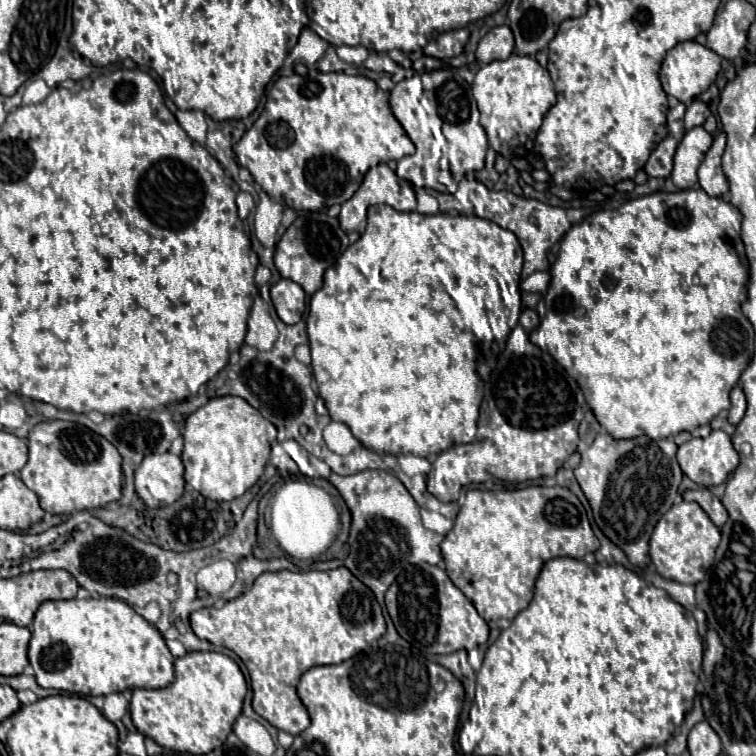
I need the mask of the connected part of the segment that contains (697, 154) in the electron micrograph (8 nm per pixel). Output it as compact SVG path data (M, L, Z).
M695 127L685 133L681 139L675 157L671 177L679 189L691 189L697 183L697 169L703 163L707 149L711 147L713 135L709 135L703 127Z

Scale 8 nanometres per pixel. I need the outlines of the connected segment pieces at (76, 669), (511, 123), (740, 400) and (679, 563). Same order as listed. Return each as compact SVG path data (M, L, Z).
M97 597L97 599L67 599L67 601L45 601L33 619L29 663L35 671L35 679L45 689L57 689L77 695L109 695L125 689L159 689L173 681L173 655L169 653L161 633L147 623L135 609L119 599Z
M513 53L509 59L483 65L475 75L471 91L481 113L481 125L495 153L507 159L529 157L543 115L555 103L555 87L547 69L543 69L533 57Z
M737 385L737 387L733 387L733 391L731 391L731 409L729 409L729 423L731 423L731 425L739 425L739 421L741 421L743 415L745 415L745 407L747 407L745 393L743 393L743 389Z
M681 501L673 505L655 525L655 531L651 535L649 555L661 577L695 585L703 581L705 573L713 565L719 541L721 541L721 533L715 527L715 523L707 517L707 513L701 509L701 505Z

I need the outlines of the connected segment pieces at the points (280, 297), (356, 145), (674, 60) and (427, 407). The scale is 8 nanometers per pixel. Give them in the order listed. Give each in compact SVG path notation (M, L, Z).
M281 279L279 283L275 283L271 287L271 301L283 323L295 325L301 321L305 313L305 291L297 283L289 279Z
M293 73L279 77L267 93L267 103L253 127L233 147L237 163L253 175L255 183L275 201L295 211L317 211L321 207L341 205L361 185L369 167L387 161L399 161L415 153L415 145L395 119L389 97L375 81L361 75L345 73L309 73L305 77Z
M685 41L685 43L675 45L667 53L667 57L661 65L661 71L659 71L659 79L661 79L663 91L669 97L675 97L681 103L691 103L697 95L701 95L703 91L709 89L709 85L715 81L719 69L721 69L721 57L717 53L713 53L711 49L707 49L695 41Z
M388 205L369 207L367 216L367 227L364 235L362 234L359 241L355 241L353 245L349 245L345 249L343 261L339 261L339 265L333 265L325 271L323 287L311 297L311 303L309 303L307 335L309 335L311 350L312 374L317 393L323 397L331 419L345 423L351 429L351 433L361 441L361 445L365 445L367 449L385 451L391 455L411 453L411 455L419 455L419 457L429 457L429 455L435 455L435 453L449 449L451 445L475 443L484 439L491 440L493 427L488 427L488 423L484 419L479 419L480 406L484 397L484 381L490 379L491 376L491 369L486 363L491 357L497 355L495 342L501 351L505 348L507 335L517 325L522 310L519 284L523 251L521 251L521 245L517 241L515 233L501 229L493 221L481 219L475 215L451 217L447 213L437 213L437 215L425 217L416 211L401 212Z

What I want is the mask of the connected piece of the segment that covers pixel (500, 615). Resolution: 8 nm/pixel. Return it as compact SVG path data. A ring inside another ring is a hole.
M525 487L511 491L481 491L471 489L465 495L465 503L455 519L453 529L445 535L441 543L441 553L445 559L447 575L453 585L475 605L477 613L485 621L513 619L519 611L527 609L533 599L537 577L543 565L555 557L575 557L583 559L585 553L597 551L599 541L589 525L585 507L567 487Z

